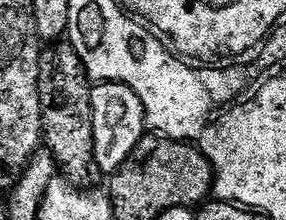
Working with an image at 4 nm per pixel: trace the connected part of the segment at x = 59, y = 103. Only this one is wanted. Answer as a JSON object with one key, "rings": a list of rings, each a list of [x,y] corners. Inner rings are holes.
{"rings":[[[60,40],[48,45],[39,55],[39,99],[43,109],[43,140],[42,145],[50,150],[55,158],[56,167],[62,177],[72,184],[87,184],[97,174],[95,153],[93,152],[93,116],[91,115],[92,79],[87,77],[87,69],[71,47],[70,41]]]}

